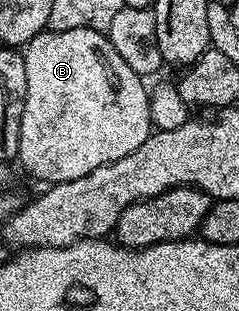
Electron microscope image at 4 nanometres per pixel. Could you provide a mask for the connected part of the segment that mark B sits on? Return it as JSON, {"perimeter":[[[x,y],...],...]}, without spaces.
{"perimeter":[[[77,28],[76,30],[64,30],[63,32],[43,30],[38,35],[33,36],[30,43],[25,45],[24,55],[26,69],[28,70],[28,94],[24,102],[26,118],[20,122],[20,146],[18,147],[16,160],[17,163],[20,162],[26,167],[28,175],[35,176],[38,180],[46,180],[47,185],[72,182],[76,178],[84,178],[84,174],[92,174],[92,170],[96,170],[108,162],[116,162],[116,158],[124,158],[124,154],[132,154],[132,150],[136,150],[136,146],[143,144],[150,136],[152,131],[149,114],[150,92],[147,86],[145,88],[142,85],[145,84],[143,77],[137,76],[132,70],[132,66],[128,66],[128,62],[124,62],[124,58],[120,58],[120,54],[116,54],[109,35],[91,28]]]}

